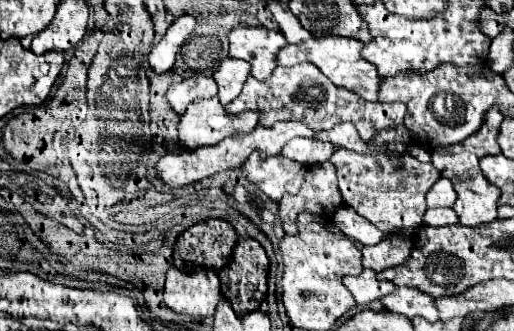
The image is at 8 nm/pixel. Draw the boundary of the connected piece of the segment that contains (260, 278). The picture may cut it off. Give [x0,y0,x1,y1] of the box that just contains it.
[218,239,268,315]

